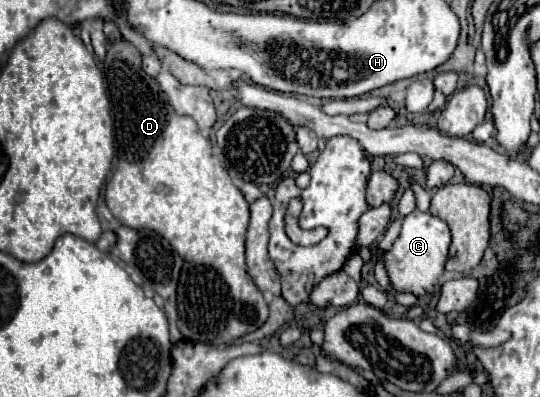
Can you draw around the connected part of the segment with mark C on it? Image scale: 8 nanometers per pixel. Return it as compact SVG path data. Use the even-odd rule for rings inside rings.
M415 208L413 212L401 218L401 232L393 242L393 246L387 252L381 252L379 248L375 248L373 260L375 262L383 260L391 286L397 292L411 292L415 296L425 296L433 292L433 286L437 286L437 280L443 274L443 264L449 252L449 240L451 236L445 220Z

